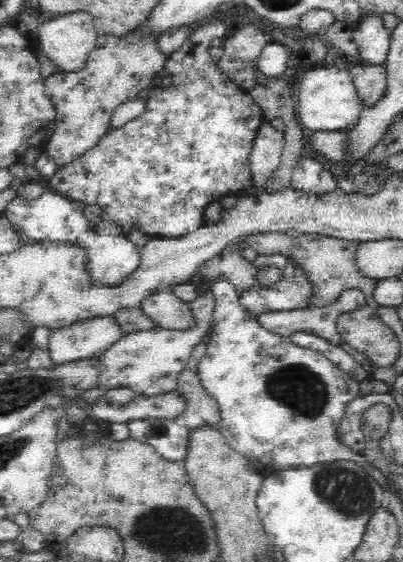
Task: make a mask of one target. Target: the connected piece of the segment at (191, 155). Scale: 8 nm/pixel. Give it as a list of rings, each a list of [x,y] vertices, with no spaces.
[[[216,19],[189,34],[189,28],[177,28],[156,41],[166,56],[165,68],[153,82],[143,114],[121,128],[110,128],[94,148],[83,156],[58,166],[46,152],[39,155],[33,169],[49,179],[49,188],[82,205],[97,205],[117,221],[123,232],[139,230],[157,237],[179,238],[204,225],[208,204],[237,194],[254,191],[249,158],[259,129],[265,122],[261,107],[251,95],[227,80],[208,56],[211,40],[225,35],[225,24]]]

